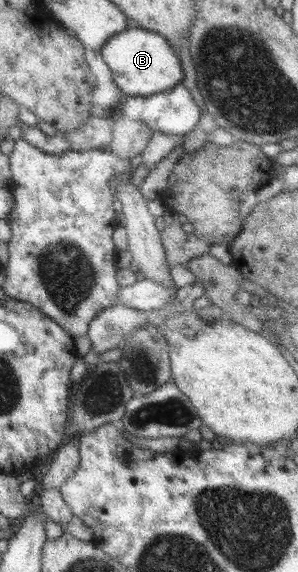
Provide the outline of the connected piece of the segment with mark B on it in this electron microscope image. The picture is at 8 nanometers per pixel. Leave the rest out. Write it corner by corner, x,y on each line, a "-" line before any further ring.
128,27
113,35
101,47
103,60
112,72
112,79
125,95
142,97
151,96
174,87
182,81
183,69
178,52
159,33
138,28

